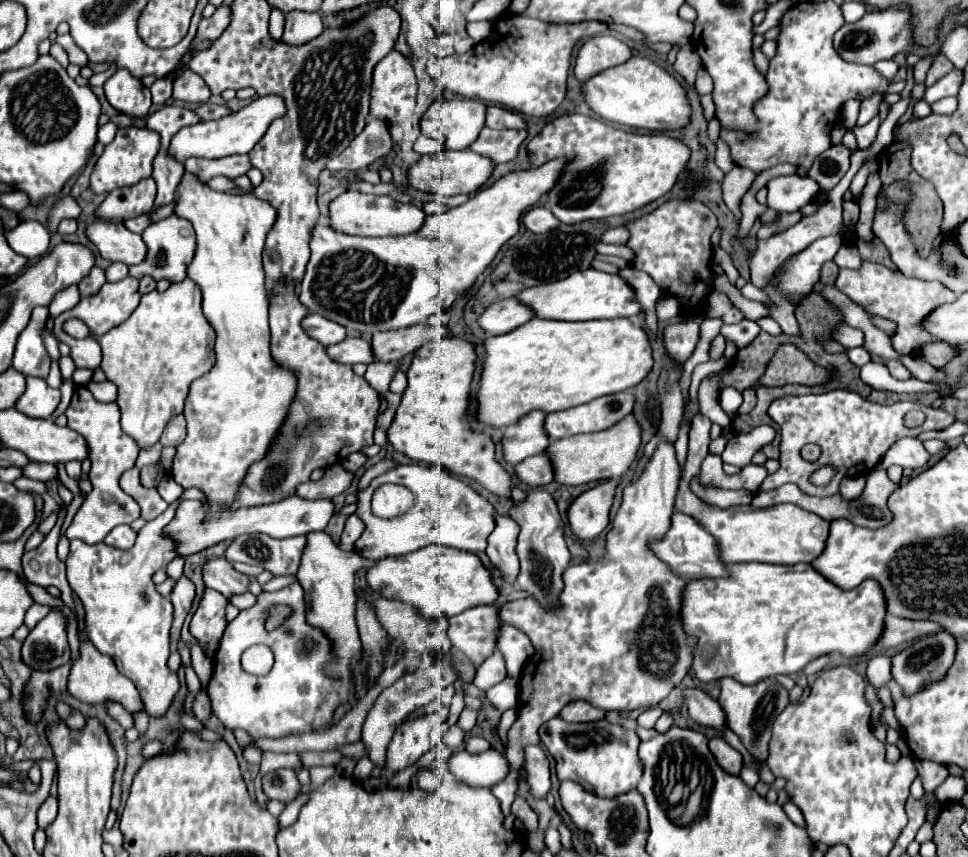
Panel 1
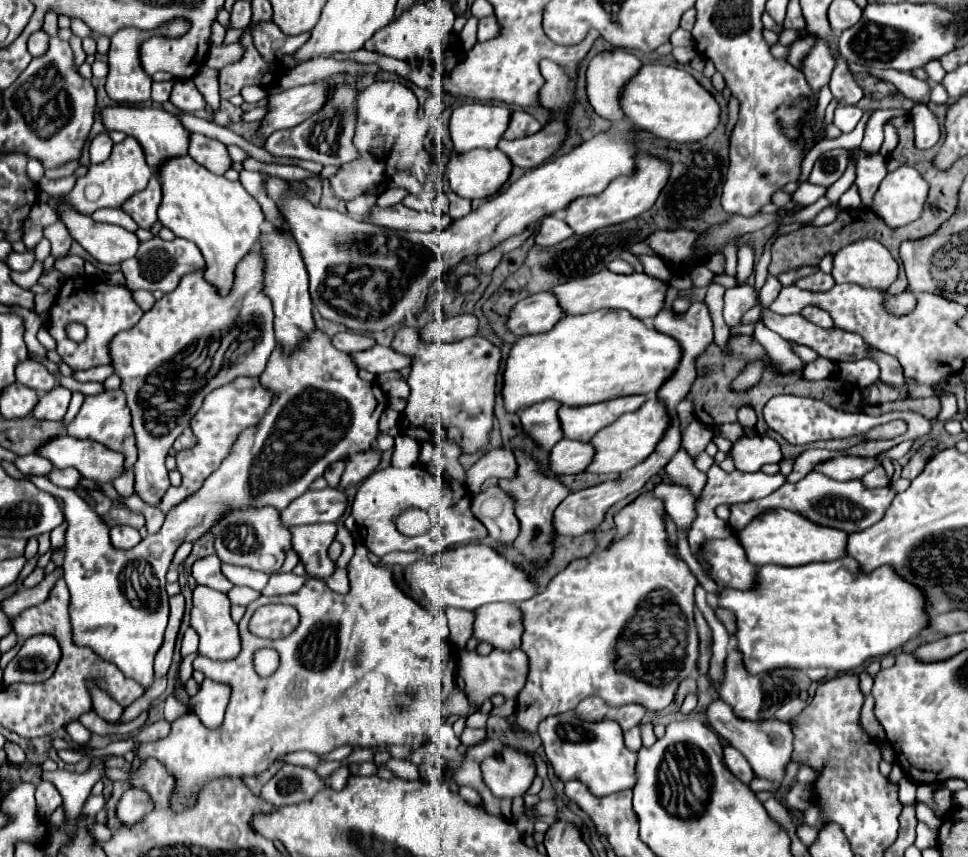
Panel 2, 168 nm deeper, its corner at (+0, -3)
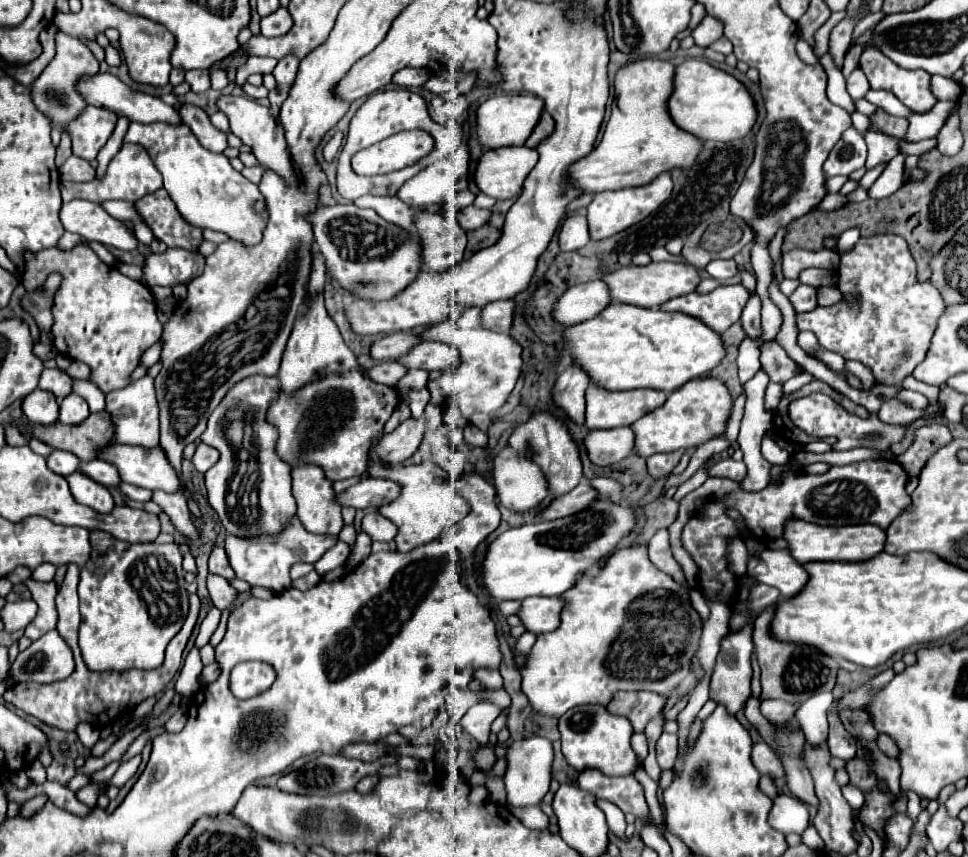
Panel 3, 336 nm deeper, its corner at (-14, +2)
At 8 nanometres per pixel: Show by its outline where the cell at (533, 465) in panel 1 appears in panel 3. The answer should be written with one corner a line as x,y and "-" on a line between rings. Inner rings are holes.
620,426
614,430
592,430
584,438
584,446
596,466
610,466
632,454
634,432
630,426

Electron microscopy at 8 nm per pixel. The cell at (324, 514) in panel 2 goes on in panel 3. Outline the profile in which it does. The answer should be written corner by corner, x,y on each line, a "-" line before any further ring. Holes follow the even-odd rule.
368,476
360,480
356,486
338,494
338,502
342,506
354,506
354,508
370,508
370,506
378,508
378,506
390,504
398,496
400,496
398,482

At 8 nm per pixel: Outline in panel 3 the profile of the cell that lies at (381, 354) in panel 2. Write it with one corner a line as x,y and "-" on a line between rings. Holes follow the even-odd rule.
424,342
406,354
406,358
398,358
398,362
406,364
408,368
450,370
460,364
460,352
444,342

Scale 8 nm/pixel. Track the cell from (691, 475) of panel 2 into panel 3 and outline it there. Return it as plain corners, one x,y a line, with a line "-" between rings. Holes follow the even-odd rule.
864,460
846,466
832,466
826,474
806,474
806,472
782,472
778,482
770,482
758,494
742,494
738,484
728,478
708,478
700,488
690,492
678,510
678,518
668,527
670,548
674,559
680,564
686,579
692,587
698,584
696,563
682,548
681,533
686,520
692,514
692,504
696,498
730,498
730,506
738,510
748,524
748,530
758,540
774,540
782,538
784,524
792,518
820,524
820,526
850,526
858,524
854,520
884,520
872,522
882,528
888,528
898,514
902,514
910,506
910,494
906,492
908,474
896,460

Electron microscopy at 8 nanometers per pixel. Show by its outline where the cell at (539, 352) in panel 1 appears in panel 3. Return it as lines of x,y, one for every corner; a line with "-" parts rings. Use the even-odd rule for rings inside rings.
610,304
598,316
570,326
566,330
564,344
570,346
570,356
578,362
592,378
606,390
632,390
632,388
654,388
672,392
684,386
688,380
706,376
712,372
726,356
724,340
718,332
706,326
702,320
692,318
684,312
662,312
652,308
638,308
632,304

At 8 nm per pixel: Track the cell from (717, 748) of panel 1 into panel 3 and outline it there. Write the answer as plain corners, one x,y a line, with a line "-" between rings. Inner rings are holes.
758,742
752,748
752,762
758,768
760,774
770,776
772,780
784,778
784,766
778,754
774,754
774,750
766,744
766,742

